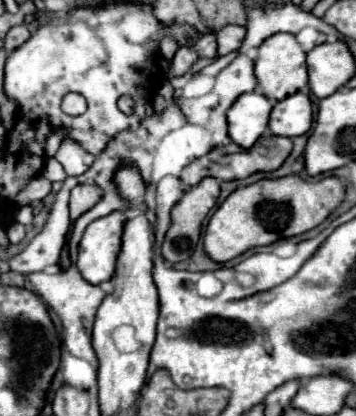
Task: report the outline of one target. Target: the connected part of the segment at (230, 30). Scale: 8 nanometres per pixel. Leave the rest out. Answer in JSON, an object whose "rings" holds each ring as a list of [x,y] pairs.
{"rings":[[[228,25],[224,27],[222,31],[216,33],[216,39],[218,39],[218,55],[226,55],[230,51],[238,51],[240,49],[240,43],[244,39],[244,33],[246,29],[244,27],[238,27],[238,25]]]}

